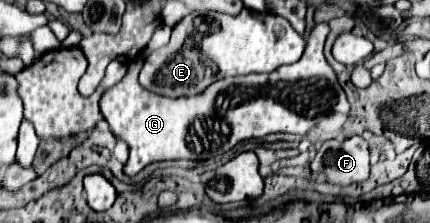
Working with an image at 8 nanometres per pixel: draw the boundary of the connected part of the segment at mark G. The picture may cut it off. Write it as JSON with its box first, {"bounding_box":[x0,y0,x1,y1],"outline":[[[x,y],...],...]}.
{"bounding_box":[100,22,350,176],"outline":[[[318,22],[306,40],[302,58],[294,64],[276,68],[268,74],[222,78],[196,96],[166,98],[146,92],[146,88],[138,84],[138,72],[128,64],[126,76],[100,98],[100,112],[110,124],[110,130],[130,146],[124,172],[134,176],[146,164],[158,160],[206,160],[228,152],[240,140],[262,138],[272,132],[304,136],[326,114],[348,114],[350,104],[346,94],[322,52],[328,30],[326,22]]]}

